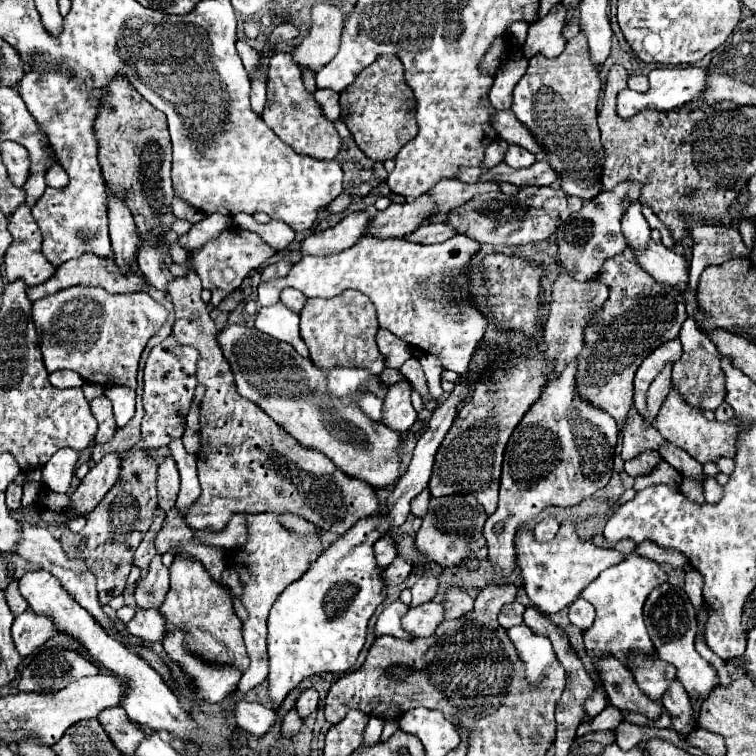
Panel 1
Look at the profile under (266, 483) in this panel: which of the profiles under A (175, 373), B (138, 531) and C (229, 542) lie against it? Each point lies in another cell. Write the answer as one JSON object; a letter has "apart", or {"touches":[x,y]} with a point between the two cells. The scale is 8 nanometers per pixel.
{"A":{"touches":[191,346]},"B":"apart","C":{"touches":[225,525]}}

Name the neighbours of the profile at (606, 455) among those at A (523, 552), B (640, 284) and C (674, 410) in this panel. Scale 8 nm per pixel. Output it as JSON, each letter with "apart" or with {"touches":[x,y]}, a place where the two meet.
{"A":{"touches":[514,544]},"B":{"touches":[589,401]},"C":"apart"}

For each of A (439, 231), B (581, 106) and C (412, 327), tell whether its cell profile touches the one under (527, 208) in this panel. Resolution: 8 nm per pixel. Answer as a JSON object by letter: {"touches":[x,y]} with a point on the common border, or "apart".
{"A":{"touches":[450,226]},"B":{"touches":[568,194]},"C":{"touches":[469,236]}}

